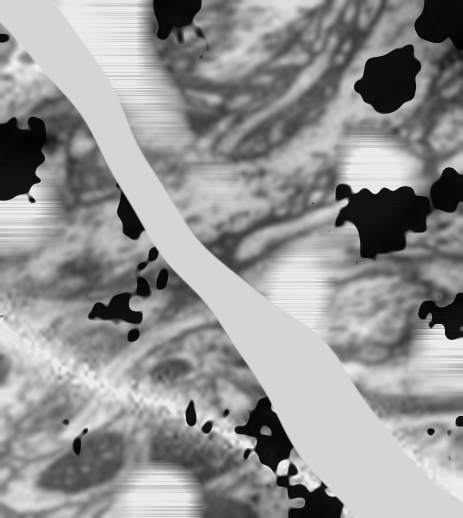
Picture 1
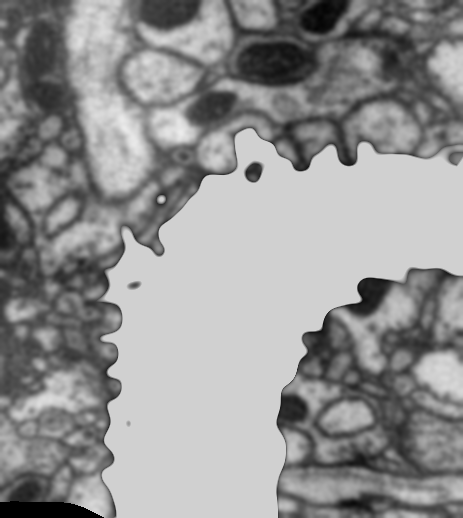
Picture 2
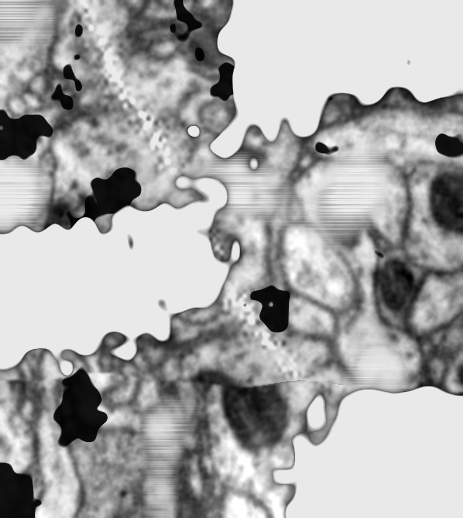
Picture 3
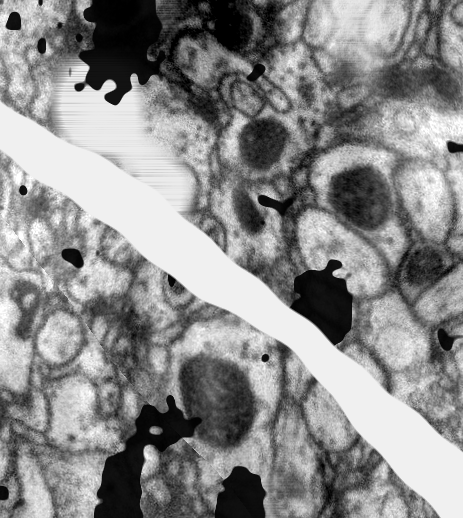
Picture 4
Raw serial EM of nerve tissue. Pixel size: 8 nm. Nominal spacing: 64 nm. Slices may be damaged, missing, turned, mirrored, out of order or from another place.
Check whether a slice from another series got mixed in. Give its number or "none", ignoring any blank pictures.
1

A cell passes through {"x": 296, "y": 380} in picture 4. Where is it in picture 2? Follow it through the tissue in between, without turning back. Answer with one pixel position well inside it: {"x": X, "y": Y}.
{"x": 320, "y": 141}

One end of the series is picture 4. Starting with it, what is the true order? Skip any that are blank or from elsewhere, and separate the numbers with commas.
4, 3, 2

